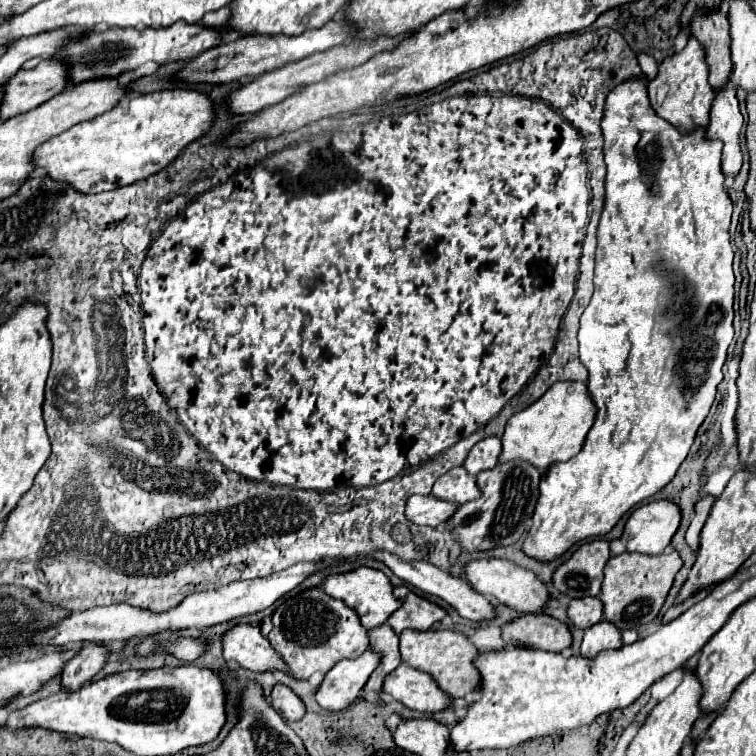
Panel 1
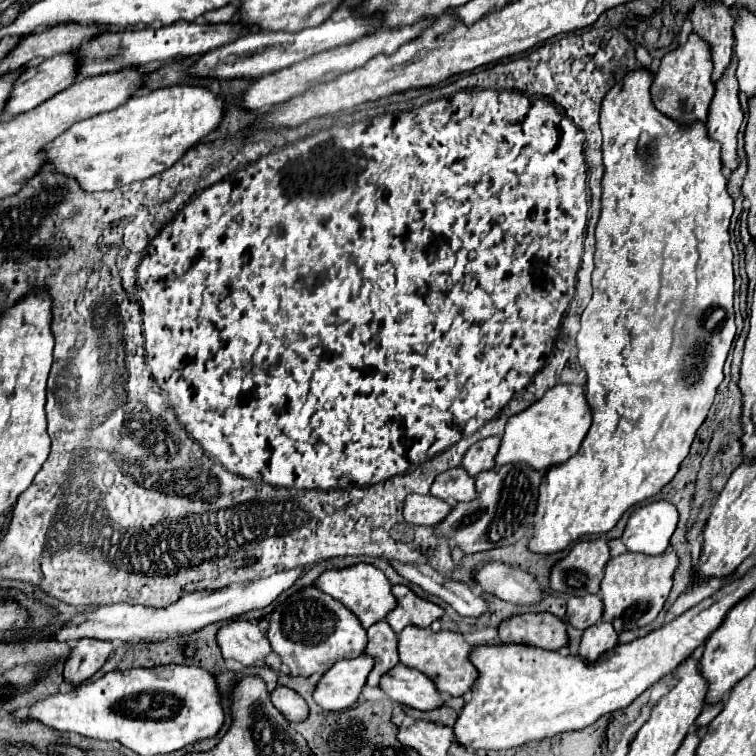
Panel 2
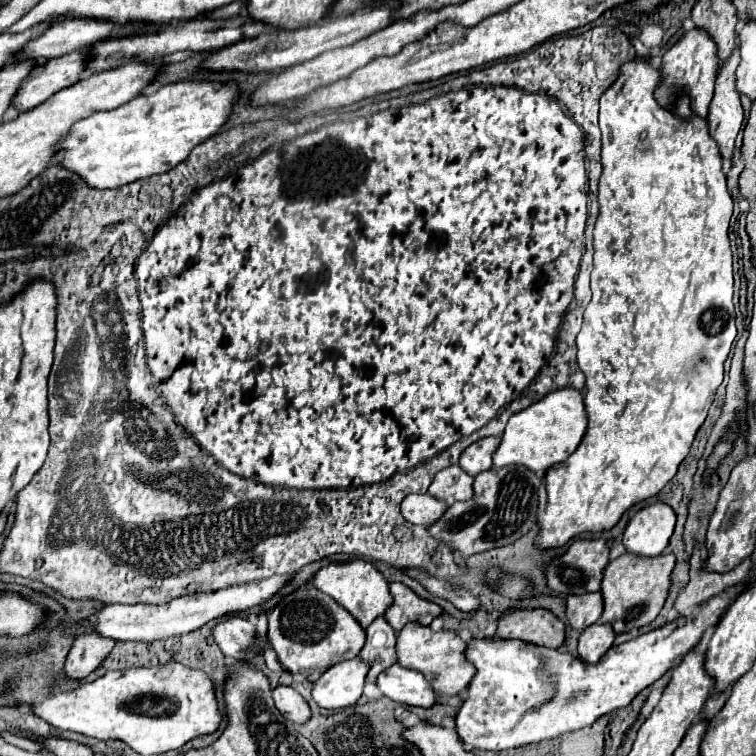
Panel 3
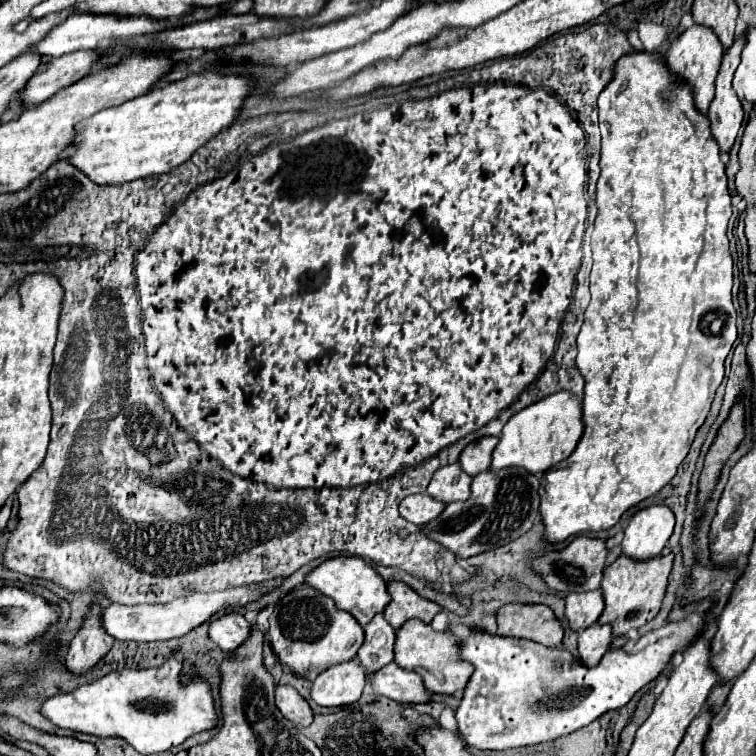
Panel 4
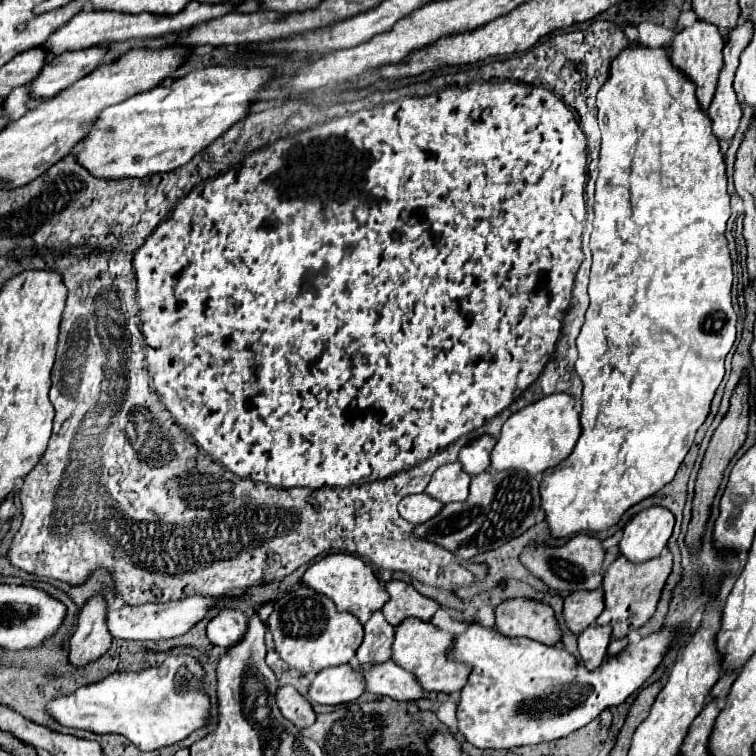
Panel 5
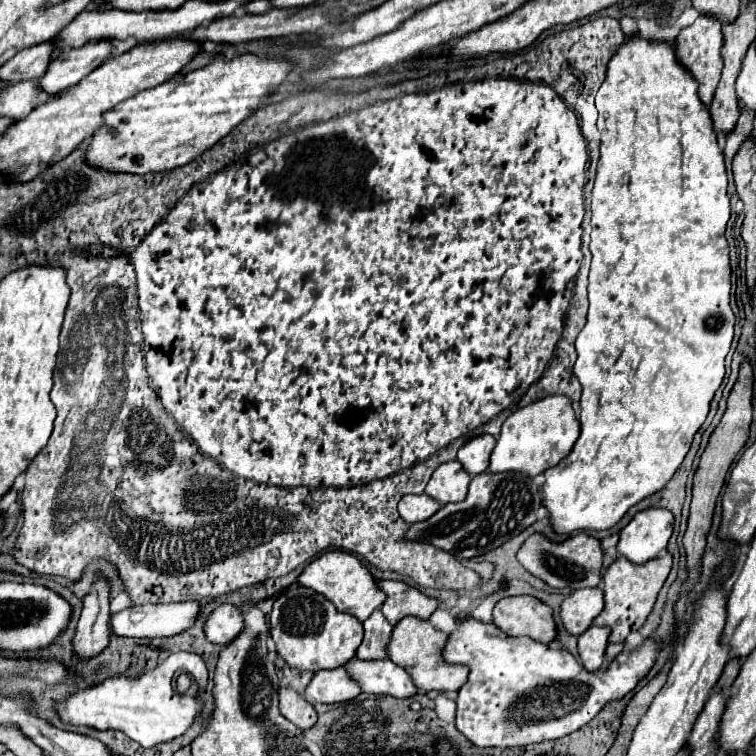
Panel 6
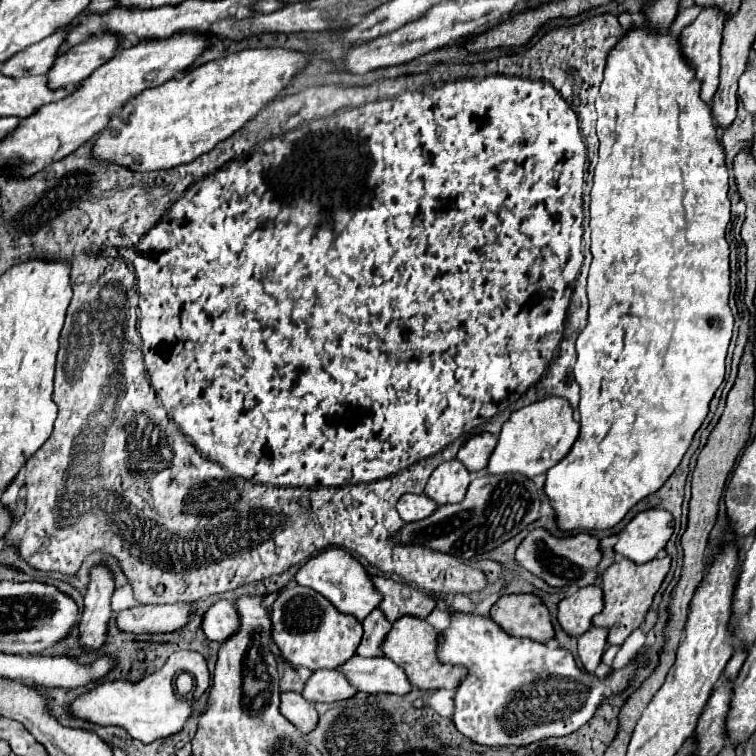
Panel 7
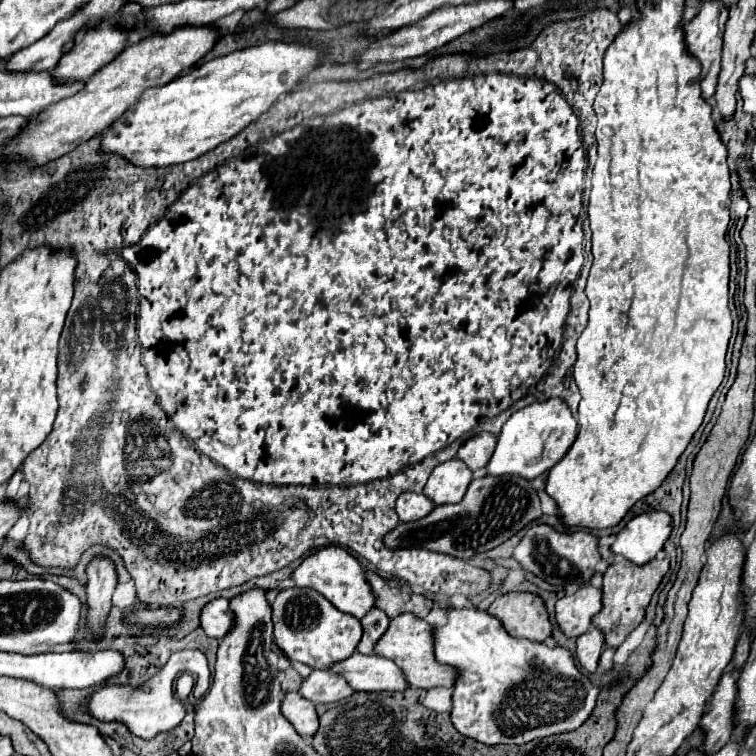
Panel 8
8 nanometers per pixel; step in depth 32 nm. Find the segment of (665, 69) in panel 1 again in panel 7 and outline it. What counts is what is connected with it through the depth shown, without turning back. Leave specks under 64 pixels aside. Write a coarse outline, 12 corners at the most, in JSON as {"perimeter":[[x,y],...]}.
{"perimeter":[[702,8],[680,34],[702,100],[718,88],[726,16]]}

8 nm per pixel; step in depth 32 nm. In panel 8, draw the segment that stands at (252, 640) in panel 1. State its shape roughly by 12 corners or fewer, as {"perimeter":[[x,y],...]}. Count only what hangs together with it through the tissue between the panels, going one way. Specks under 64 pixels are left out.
{"perimeter":[[226,598],[200,610],[200,626],[212,638],[232,628]]}

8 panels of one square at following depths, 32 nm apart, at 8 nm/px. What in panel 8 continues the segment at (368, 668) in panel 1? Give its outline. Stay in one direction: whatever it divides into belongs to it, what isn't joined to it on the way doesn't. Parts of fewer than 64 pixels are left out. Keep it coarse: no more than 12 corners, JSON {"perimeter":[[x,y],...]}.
{"perimeter":[[312,670],[298,690],[306,700],[336,702],[354,690],[340,676]]}

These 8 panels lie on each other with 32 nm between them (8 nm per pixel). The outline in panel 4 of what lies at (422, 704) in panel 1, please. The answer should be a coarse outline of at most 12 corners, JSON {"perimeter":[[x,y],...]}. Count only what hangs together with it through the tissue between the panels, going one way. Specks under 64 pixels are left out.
{"perimeter":[[386,664],[368,676],[376,694],[402,704],[430,700],[420,676]]}

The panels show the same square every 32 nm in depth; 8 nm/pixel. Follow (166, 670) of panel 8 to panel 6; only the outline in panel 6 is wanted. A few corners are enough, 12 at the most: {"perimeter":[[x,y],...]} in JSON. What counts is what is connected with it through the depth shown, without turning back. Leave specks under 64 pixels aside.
{"perimeter":[[172,658],[58,704],[70,724],[144,748],[182,736],[202,708]]}

